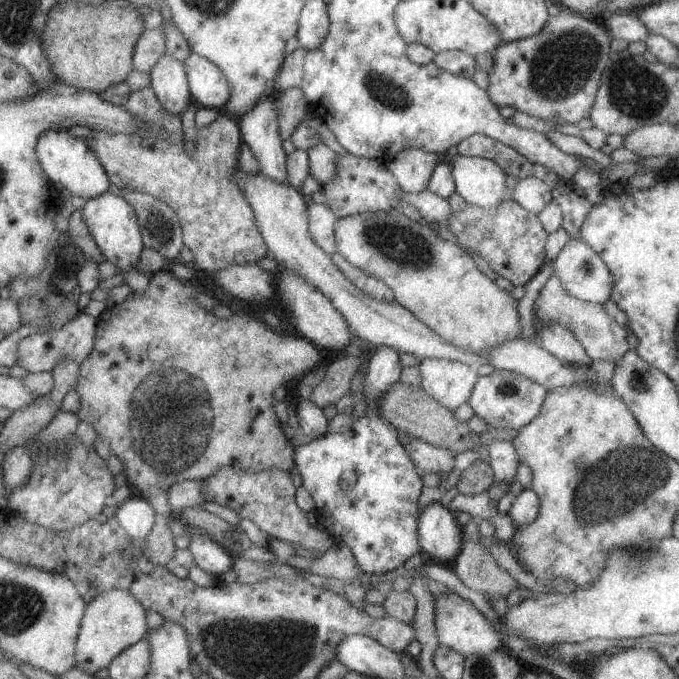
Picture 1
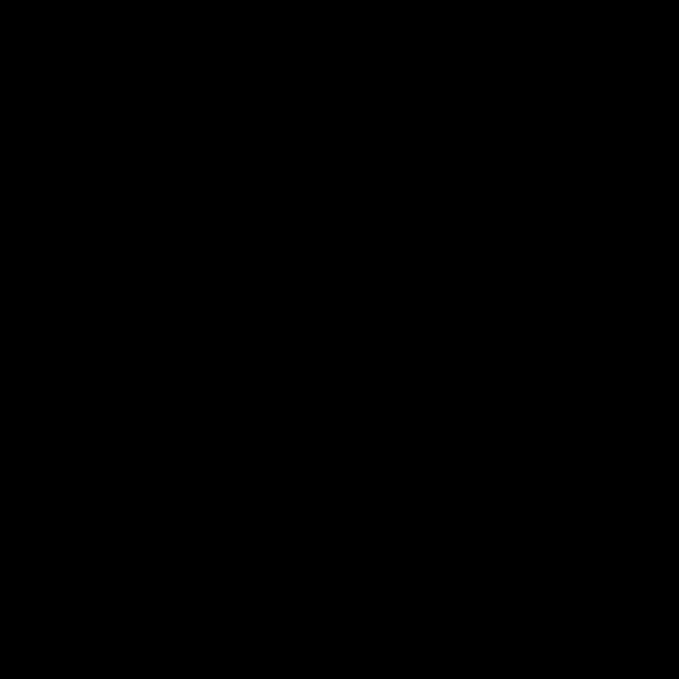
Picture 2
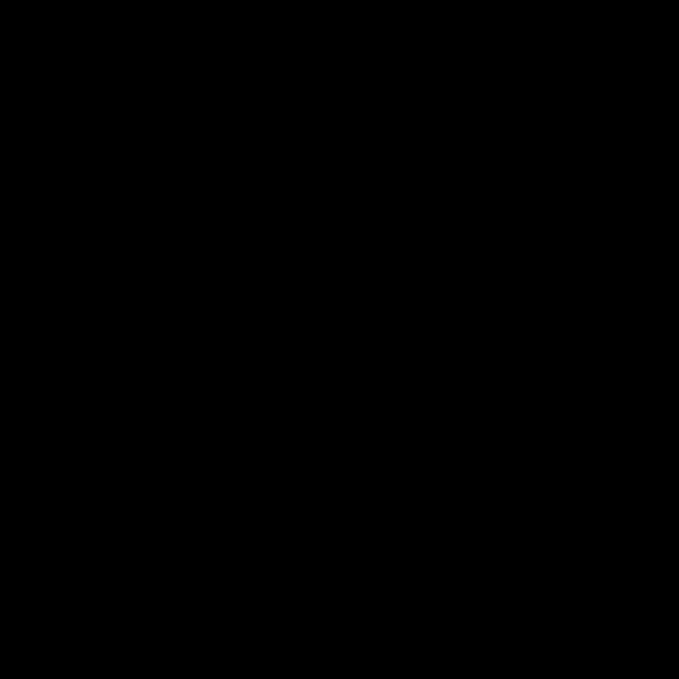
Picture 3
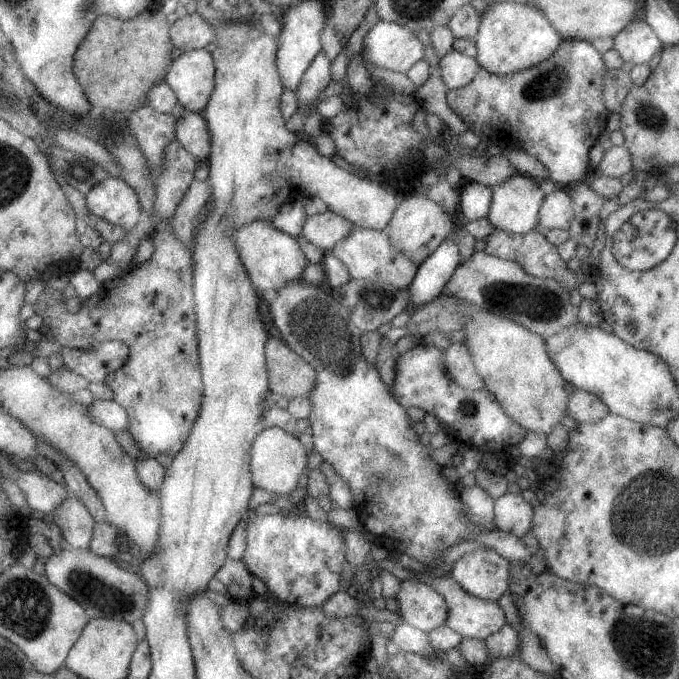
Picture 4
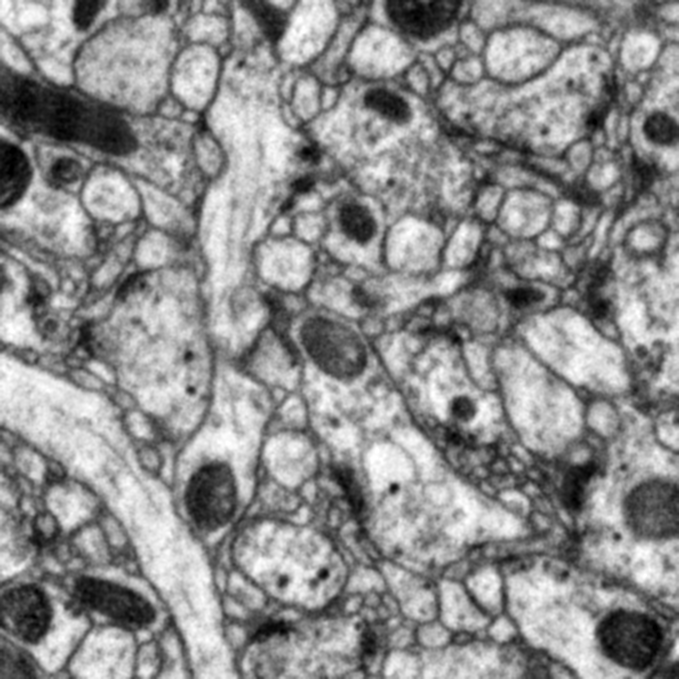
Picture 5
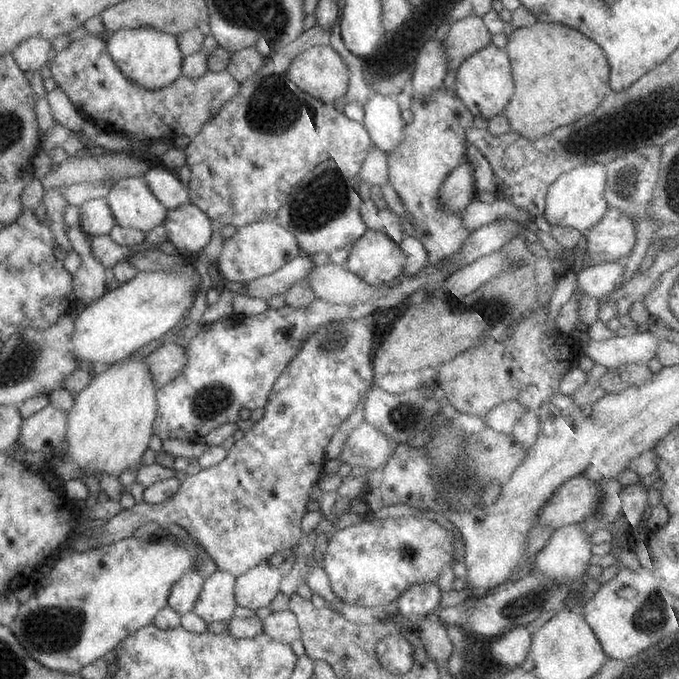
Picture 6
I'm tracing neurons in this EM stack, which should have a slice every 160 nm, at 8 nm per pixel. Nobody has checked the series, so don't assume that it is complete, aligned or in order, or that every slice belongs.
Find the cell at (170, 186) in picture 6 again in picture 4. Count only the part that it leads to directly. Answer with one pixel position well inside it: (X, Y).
(475, 199)

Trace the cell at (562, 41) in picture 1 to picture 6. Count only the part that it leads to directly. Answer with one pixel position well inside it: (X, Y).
(103, 95)

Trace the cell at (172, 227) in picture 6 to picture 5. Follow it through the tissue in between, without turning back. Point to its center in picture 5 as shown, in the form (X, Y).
(462, 248)

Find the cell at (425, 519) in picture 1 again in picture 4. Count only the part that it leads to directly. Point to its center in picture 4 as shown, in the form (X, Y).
(485, 574)

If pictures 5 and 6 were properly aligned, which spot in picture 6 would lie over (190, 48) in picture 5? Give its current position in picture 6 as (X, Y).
(495, 57)

